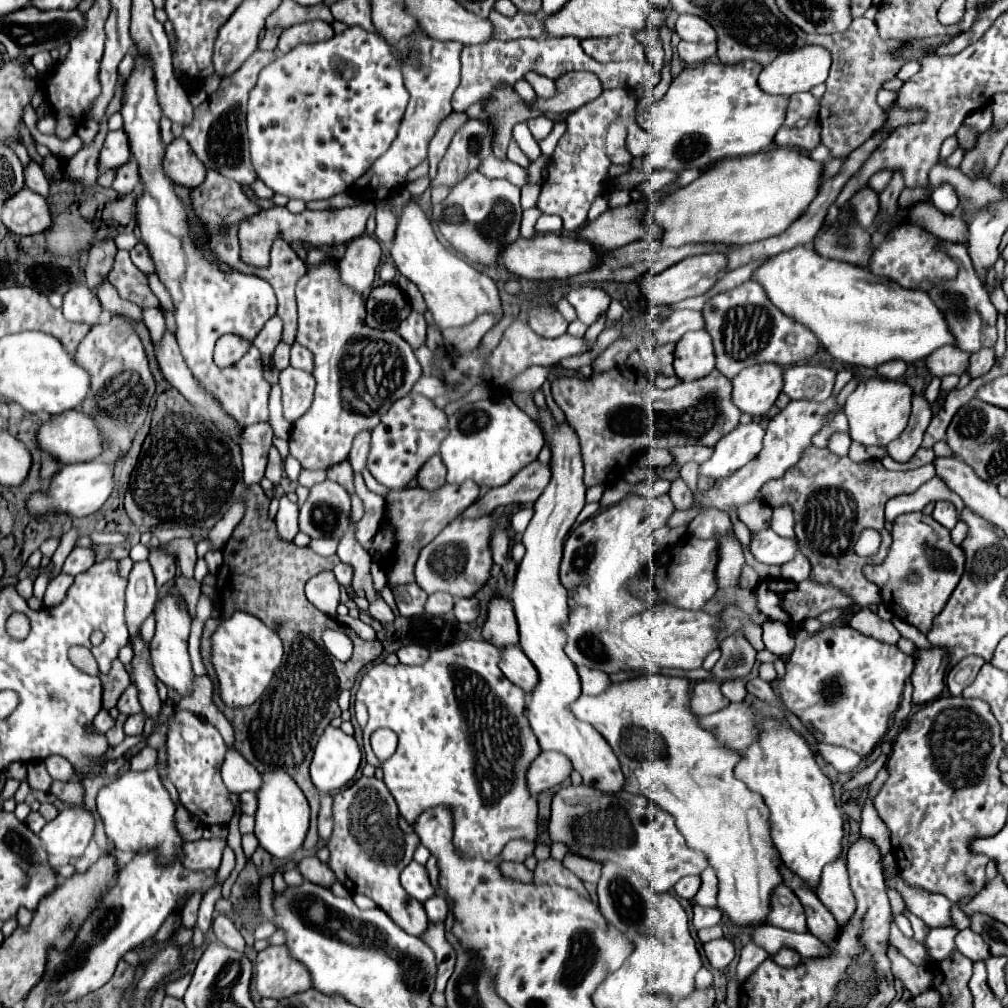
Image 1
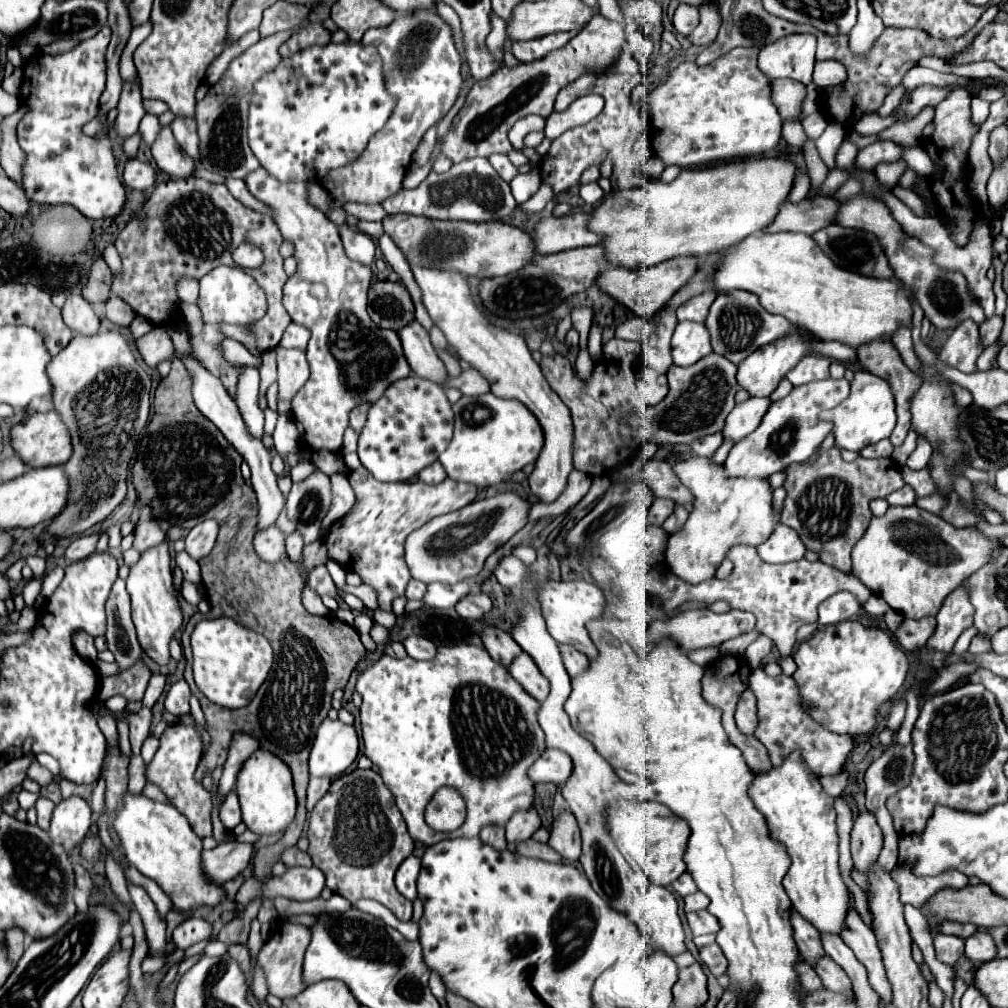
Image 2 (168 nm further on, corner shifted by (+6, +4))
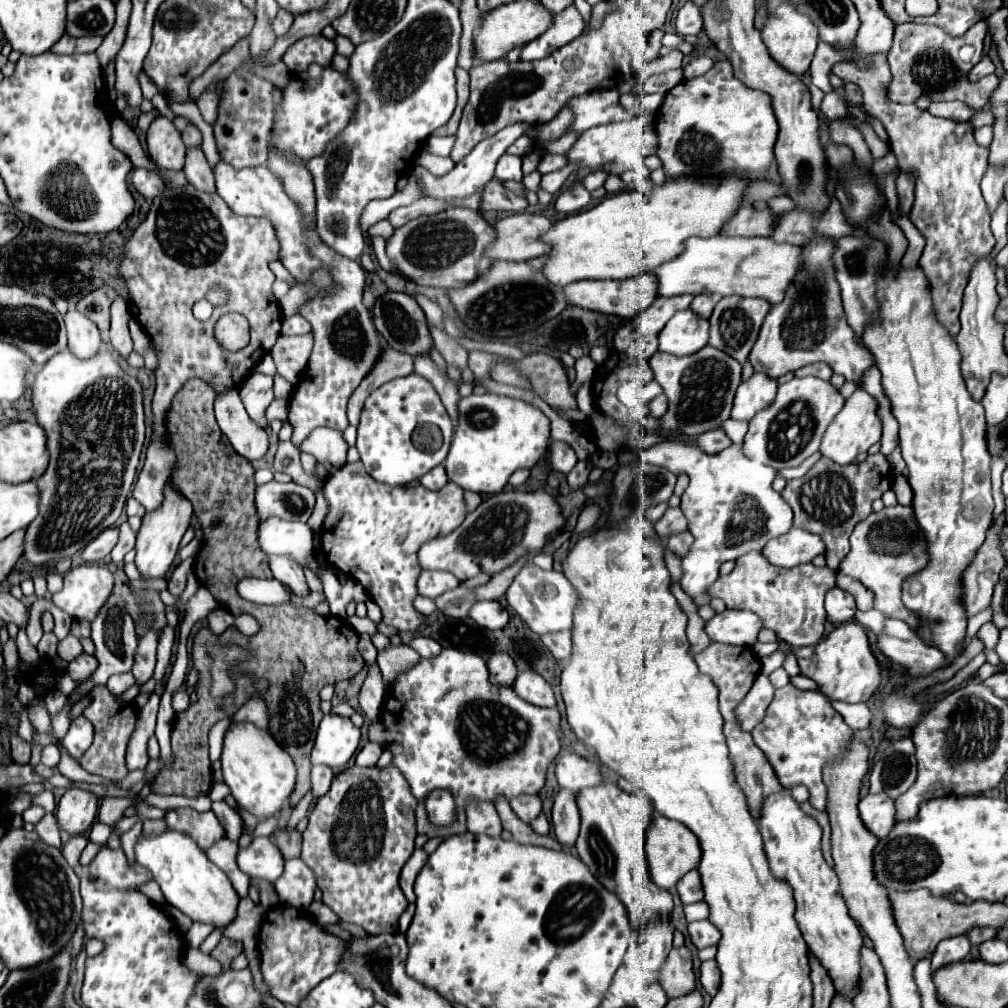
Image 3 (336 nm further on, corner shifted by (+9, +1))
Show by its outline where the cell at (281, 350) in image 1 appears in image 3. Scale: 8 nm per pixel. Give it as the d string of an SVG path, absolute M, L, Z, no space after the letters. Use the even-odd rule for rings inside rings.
M254 372L242 384L240 394L242 394L242 402L244 402L246 412L250 414L250 418L260 428L266 428L266 416L264 416L264 412L270 406L270 402L274 400L274 394L272 394L272 378Z

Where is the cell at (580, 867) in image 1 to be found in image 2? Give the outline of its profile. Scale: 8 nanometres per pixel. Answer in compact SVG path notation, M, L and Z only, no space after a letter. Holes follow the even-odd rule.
M563 809L553 823L549 845L567 861L579 861L581 857L581 835L575 821L575 815L569 809Z

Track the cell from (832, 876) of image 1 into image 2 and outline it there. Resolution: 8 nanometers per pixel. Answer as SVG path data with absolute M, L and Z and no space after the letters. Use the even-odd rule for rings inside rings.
M853 907L847 913L845 931L841 933L841 939L853 949L855 957L865 965L871 987L879 993L881 1003L887 1005L891 1001L893 991L891 991L891 983L887 981L887 975L885 975L885 967L881 961L881 951L877 949L875 933L863 923L863 919L859 917L859 913Z

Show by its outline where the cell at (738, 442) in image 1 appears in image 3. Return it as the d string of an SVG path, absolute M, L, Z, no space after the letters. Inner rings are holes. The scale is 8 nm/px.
M752 374L752 378L738 388L730 418L750 422L758 412L770 408L776 398L776 388L776 380L764 378L764 374Z

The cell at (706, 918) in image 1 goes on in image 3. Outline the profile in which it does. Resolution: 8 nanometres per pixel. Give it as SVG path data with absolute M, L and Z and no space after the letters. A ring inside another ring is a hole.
M700 920L700 922L690 922L688 924L690 938L696 948L704 946L716 946L720 940L720 932L710 924L710 920Z

